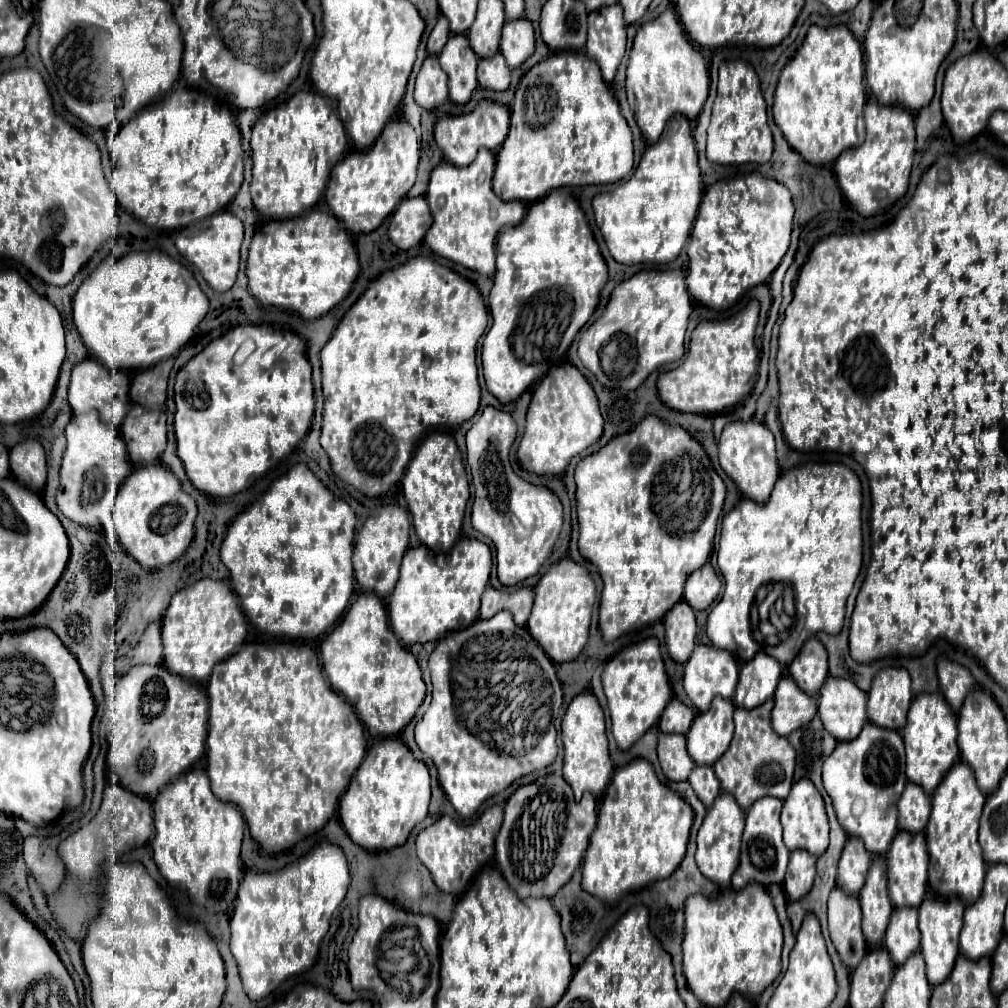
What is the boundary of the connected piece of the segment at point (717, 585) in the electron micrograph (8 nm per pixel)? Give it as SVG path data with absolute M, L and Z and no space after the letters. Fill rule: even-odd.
M707 562L693 576L689 576L689 580L685 584L683 600L693 610L707 610L719 596L719 590L721 590L721 580L717 578L713 566Z

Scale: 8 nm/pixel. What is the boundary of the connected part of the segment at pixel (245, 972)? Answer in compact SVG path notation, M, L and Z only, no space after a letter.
M321 842L297 864L291 864L279 872L245 872L235 912L231 916L231 952L239 968L243 990L251 1000L261 1000L273 992L283 980L307 972L319 954L323 936L329 930L329 920L339 902L345 898L349 886L349 868L341 848Z

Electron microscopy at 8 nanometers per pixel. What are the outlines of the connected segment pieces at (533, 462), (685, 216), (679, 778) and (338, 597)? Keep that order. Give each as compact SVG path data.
M561 364L551 368L533 390L527 426L517 446L517 460L523 470L537 476L561 476L571 458L595 444L601 434L603 416L593 388L573 364Z
M673 116L661 140L645 150L635 174L611 194L593 198L593 212L615 262L627 266L645 262L667 264L673 262L685 246L701 196L701 172L691 122L683 116Z
M659 734L659 762L663 774L673 782L685 782L695 768L695 762L687 754L685 736L661 736Z
M305 464L293 466L263 498L241 512L227 530L221 546L221 560L231 574L231 586L237 592L249 622L271 638L301 642L313 642L331 630L341 620L353 594L351 552L355 522L349 504L329 492Z

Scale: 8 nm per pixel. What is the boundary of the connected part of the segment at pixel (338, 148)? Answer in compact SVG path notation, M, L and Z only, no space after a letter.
M297 92L289 102L285 102L285 106L281 104L277 110L267 112L253 126L251 196L255 210L269 220L287 220L309 210L323 196L331 168L343 158L345 150L347 150L347 134L337 112L333 112L333 104L329 104L329 100L325 100L325 96L321 94Z

